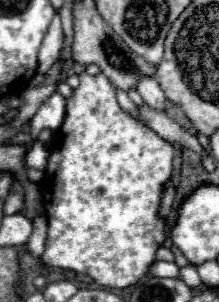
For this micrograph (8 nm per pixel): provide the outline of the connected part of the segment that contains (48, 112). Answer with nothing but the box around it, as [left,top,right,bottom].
[31,93,67,139]

